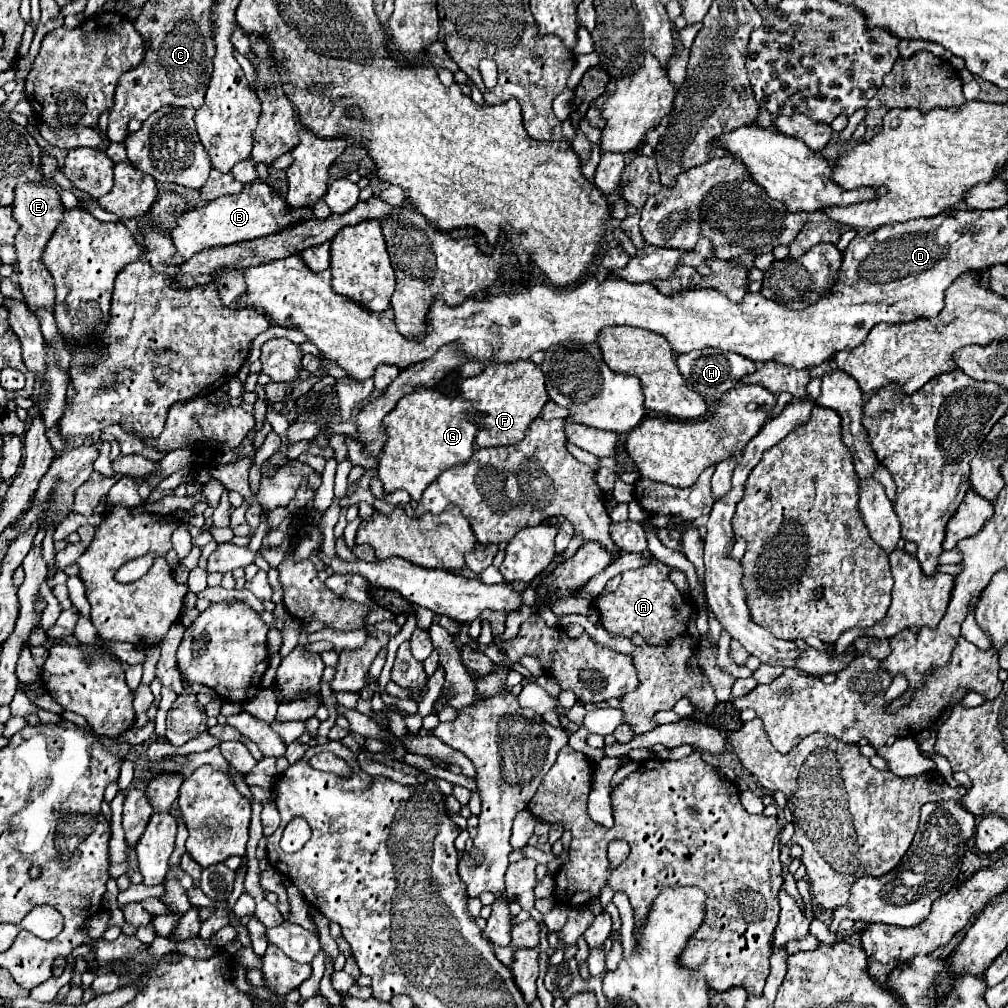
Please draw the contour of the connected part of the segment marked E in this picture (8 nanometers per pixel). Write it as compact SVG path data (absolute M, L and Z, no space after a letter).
M42 151L40 159L40 169L38 173L42 175L42 181L28 181L20 183L14 189L14 219L20 225L16 237L14 237L14 247L16 247L16 263L18 263L18 283L20 291L24 295L24 301L28 303L30 311L36 313L38 309L52 309L54 307L54 279L48 273L46 265L42 263L42 253L52 239L56 227L60 225L60 219L64 217L64 205L58 195L58 183L54 179L54 173L58 171L56 157L50 155L48 151Z

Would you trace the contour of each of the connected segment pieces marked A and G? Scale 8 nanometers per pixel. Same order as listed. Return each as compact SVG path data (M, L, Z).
M654 561L636 571L624 571L620 587L612 593L606 593L596 603L600 607L600 623L612 635L630 637L632 633L640 633L650 645L646 647L646 651L636 651L632 655L640 677L640 689L636 689L636 693L624 699L620 697L622 711L626 713L624 721L634 727L636 735L656 727L652 715L662 709L672 709L674 703L684 695L688 695L692 705L696 709L702 709L704 713L710 713L716 705L710 681L700 671L686 669L686 661L698 649L698 629L696 629L698 615L694 605L688 603L686 597L668 579L668 571L670 567L660 561Z
M416 389L404 397L394 411L386 415L386 445L378 461L378 477L386 493L404 489L414 501L434 483L446 469L468 463L474 455L474 439L478 425L468 417L474 415L472 405L462 397L446 397L434 389Z

